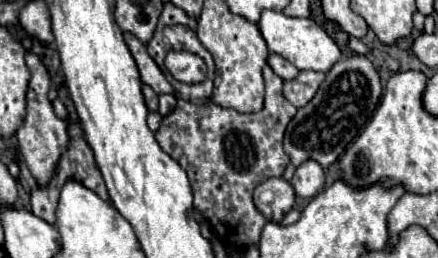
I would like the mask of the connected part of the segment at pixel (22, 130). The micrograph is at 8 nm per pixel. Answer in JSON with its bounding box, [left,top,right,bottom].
[17,51,69,185]

